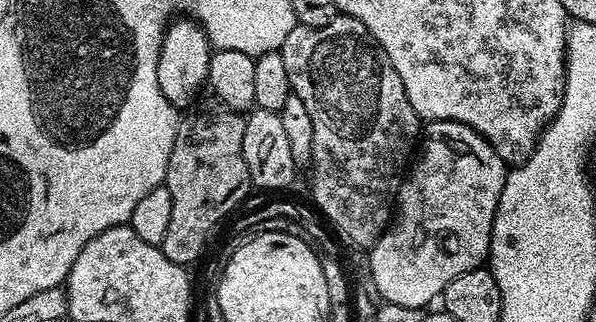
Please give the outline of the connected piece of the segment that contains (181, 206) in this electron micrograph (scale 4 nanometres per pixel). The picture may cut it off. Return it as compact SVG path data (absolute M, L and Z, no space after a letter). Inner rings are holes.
M216 106L210 112L197 112L194 116L180 117L175 142L171 146L171 158L167 162L164 187L171 190L171 223L167 225L167 238L159 245L164 256L171 262L190 266L201 256L209 231L251 192L247 162L243 162L243 130L245 116L232 108Z

